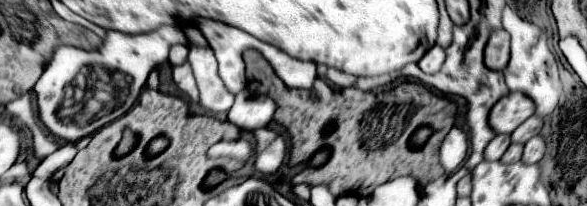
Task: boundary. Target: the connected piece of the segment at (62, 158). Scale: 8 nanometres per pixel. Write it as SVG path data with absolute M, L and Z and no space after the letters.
M65 144L65 146L61 146L59 150L55 150L53 154L49 154L49 156L37 166L37 170L33 172L33 176L43 178L43 180L49 180L59 168L65 168L65 166L75 158L75 154L77 154L75 144Z

